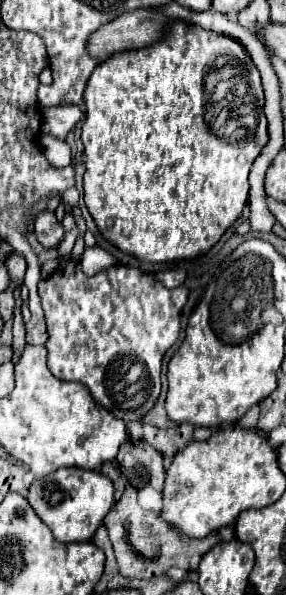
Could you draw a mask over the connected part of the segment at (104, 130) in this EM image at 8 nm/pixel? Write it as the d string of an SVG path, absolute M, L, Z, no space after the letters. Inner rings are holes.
M174 21L170 23L170 27L166 27L166 35L162 35L158 43L144 49L120 51L112 55L108 61L104 61L102 65L98 65L88 79L82 103L84 103L84 117L86 117L82 123L82 135L80 135L84 145L84 167L86 167L86 173L83 176L84 201L100 233L110 243L114 243L120 251L150 263L192 259L208 251L224 235L224 231L230 225L234 225L234 221L242 215L242 209L248 201L250 167L254 159L260 155L260 149L268 141L268 129L266 129L266 117L264 117L264 93L262 93L260 73L238 41L212 31L204 31L194 25L186 25L182 21Z

